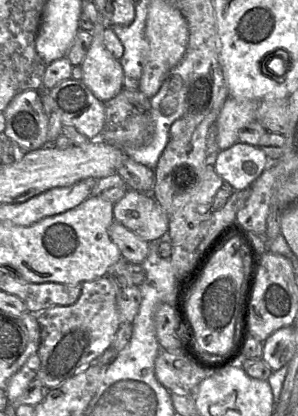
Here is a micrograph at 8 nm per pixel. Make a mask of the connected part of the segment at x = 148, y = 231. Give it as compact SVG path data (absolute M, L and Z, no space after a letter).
M128 189L124 197L113 204L113 217L147 242L168 230L169 216L150 193Z

